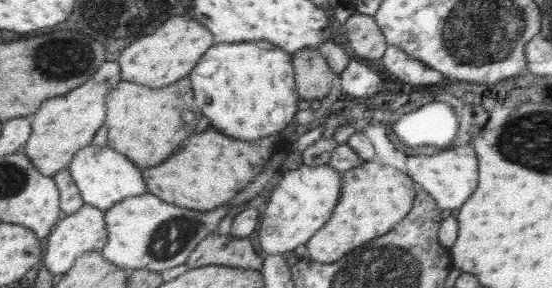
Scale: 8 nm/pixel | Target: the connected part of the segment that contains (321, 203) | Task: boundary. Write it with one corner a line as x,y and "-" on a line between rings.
329,164
303,165
285,172
274,187
260,226
264,252
291,255
297,246
306,244
326,224
341,200
342,178
343,173

